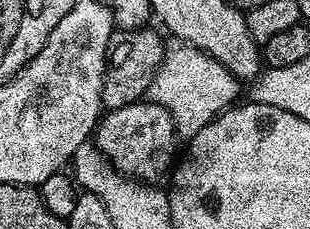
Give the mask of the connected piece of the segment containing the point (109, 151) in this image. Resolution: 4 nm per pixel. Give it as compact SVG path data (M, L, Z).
M142 99L127 107L110 109L97 122L95 144L118 173L142 183L160 182L160 177L175 165L173 152L177 149L179 134L173 115L153 101Z

